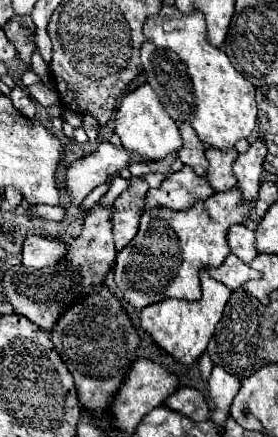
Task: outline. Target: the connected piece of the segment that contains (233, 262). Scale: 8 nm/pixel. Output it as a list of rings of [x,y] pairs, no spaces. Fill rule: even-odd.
[[[228,255],[220,267],[208,269],[208,273],[210,273],[212,279],[224,283],[224,285],[226,285],[228,289],[232,289],[232,291],[238,289],[238,287],[242,287],[246,281],[260,277],[258,271],[254,271],[250,265],[242,263],[242,261],[240,261],[238,257],[234,257],[234,255]]]

